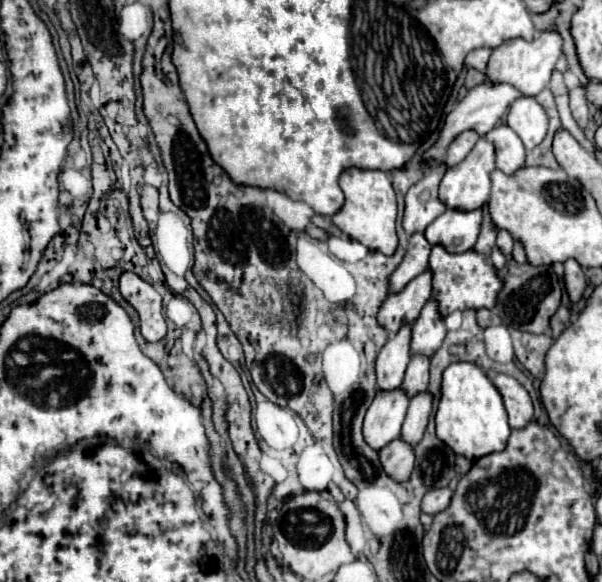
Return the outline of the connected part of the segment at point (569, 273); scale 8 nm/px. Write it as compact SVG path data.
M575 260L565 262L565 290L571 302L579 302L585 292L585 274Z

